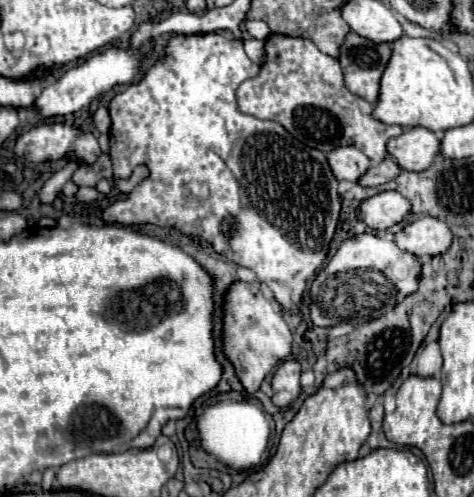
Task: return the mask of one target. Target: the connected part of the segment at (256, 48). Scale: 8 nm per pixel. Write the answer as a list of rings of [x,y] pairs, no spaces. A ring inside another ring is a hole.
[[[246,39],[244,41],[244,51],[246,55],[250,57],[250,61],[254,61],[256,65],[262,65],[264,63],[264,41],[258,41],[258,39]]]

